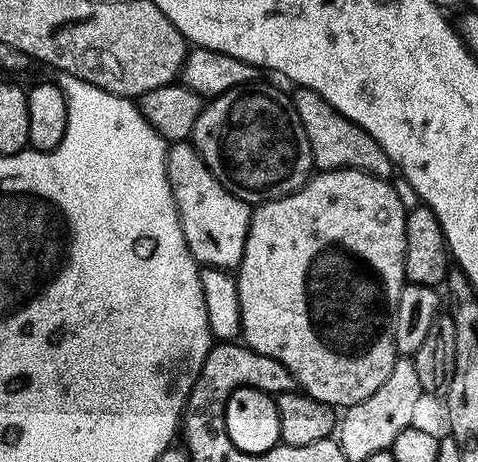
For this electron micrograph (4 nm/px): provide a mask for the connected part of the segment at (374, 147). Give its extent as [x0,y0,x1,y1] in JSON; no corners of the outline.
[292,88,391,176]

